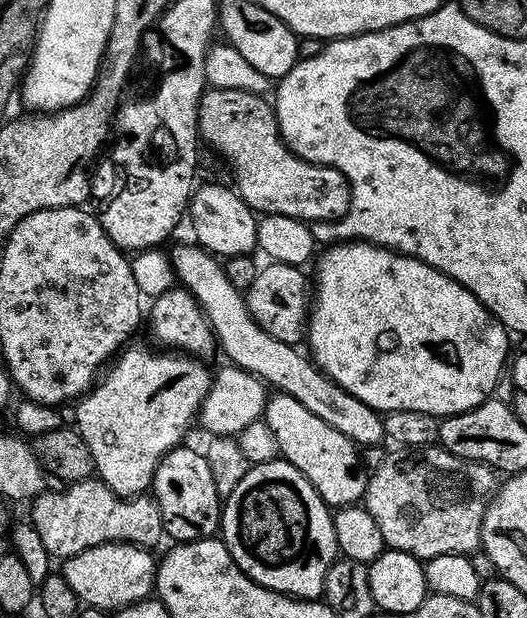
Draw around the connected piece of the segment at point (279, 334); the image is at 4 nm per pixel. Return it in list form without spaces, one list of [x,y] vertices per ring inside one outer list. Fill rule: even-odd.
[[[269,263],[258,272],[255,283],[244,294],[245,303],[253,313],[255,323],[275,339],[288,345],[300,346],[307,337],[311,312],[311,285],[305,282],[300,268],[295,265]]]

